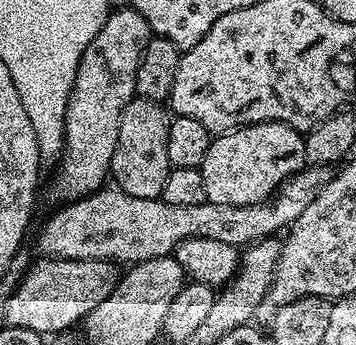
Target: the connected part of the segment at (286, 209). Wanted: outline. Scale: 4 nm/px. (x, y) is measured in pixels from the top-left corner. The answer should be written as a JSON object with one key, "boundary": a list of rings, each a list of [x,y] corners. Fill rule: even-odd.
{"boundary":[[[305,165],[304,169],[292,174],[276,190],[266,202],[258,204],[214,204],[207,201],[202,204],[166,204],[164,199],[139,198],[115,188],[101,188],[95,194],[87,194],[74,202],[61,205],[61,210],[53,218],[44,222],[40,235],[36,238],[36,246],[41,255],[50,258],[69,258],[70,260],[90,260],[102,258],[117,264],[135,264],[151,258],[167,258],[175,251],[176,246],[187,238],[205,238],[206,240],[222,240],[222,244],[230,244],[237,248],[247,248],[261,238],[271,238],[287,231],[306,212],[306,208],[326,188],[332,179],[333,171],[327,166]]]}

